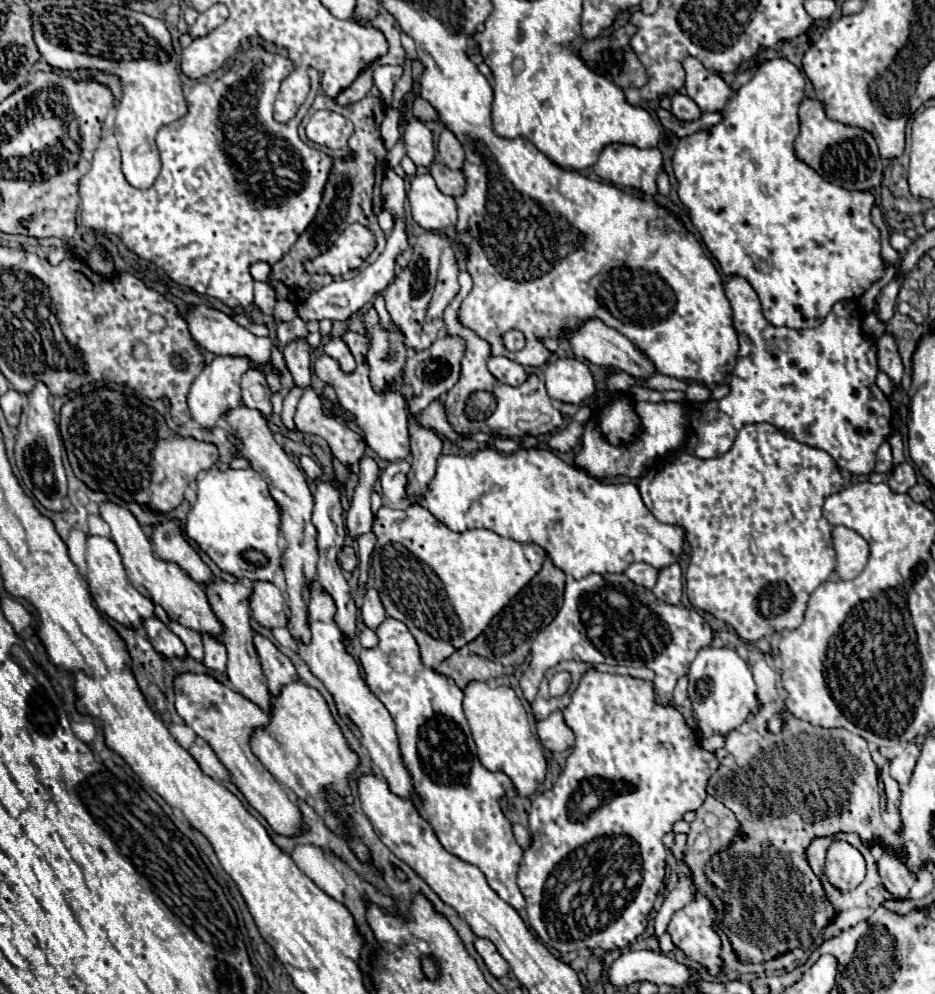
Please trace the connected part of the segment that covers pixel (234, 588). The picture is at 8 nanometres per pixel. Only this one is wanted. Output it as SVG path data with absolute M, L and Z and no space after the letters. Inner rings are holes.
M215 580L215 584L211 584L211 588L205 588L207 592L207 598L211 600L211 608L213 612L219 616L219 620L223 620L223 644L227 646L227 656L229 656L229 662L227 662L227 676L229 676L229 682L233 684L233 690L239 692L241 696L245 696L247 700L251 700L253 704L257 704L265 714L271 714L271 708L273 708L273 696L267 688L267 680L263 676L263 668L261 668L261 660L259 660L259 654L253 646L253 630L251 630L251 624L249 624L249 618L251 618L251 606L249 606L249 600L251 600L251 586L249 584L229 584L229 582L221 582L221 580Z

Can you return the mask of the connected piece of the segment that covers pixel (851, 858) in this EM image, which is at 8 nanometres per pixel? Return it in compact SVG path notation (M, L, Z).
M833 842L827 852L825 872L839 890L853 890L865 878L865 860L847 842Z

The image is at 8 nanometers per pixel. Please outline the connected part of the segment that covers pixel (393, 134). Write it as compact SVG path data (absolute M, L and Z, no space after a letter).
M389 108L385 112L385 120L381 124L381 138L387 150L391 150L395 146L395 142L401 138L401 128L399 128L399 112Z

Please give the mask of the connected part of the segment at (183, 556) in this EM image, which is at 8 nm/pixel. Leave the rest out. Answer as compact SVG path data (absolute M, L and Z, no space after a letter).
M169 520L167 524L153 528L153 550L159 560L175 562L193 582L203 586L213 582L213 572L183 538L179 520Z

